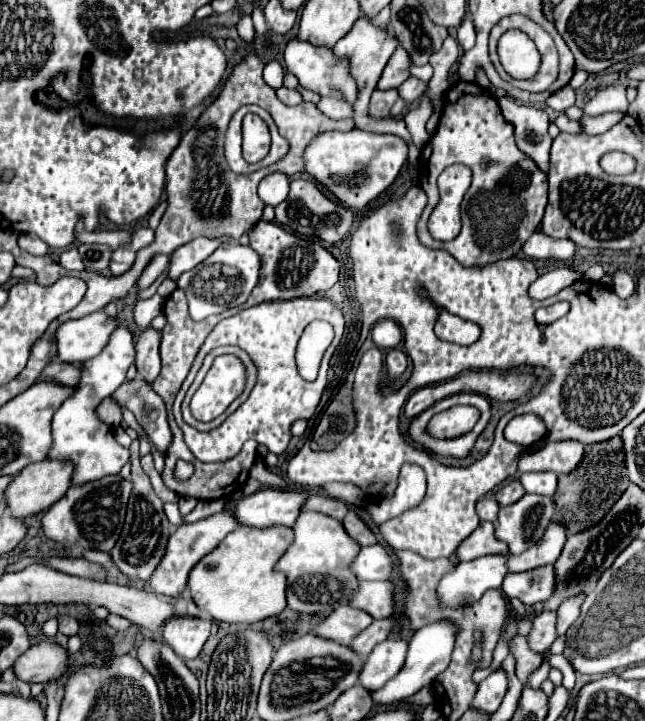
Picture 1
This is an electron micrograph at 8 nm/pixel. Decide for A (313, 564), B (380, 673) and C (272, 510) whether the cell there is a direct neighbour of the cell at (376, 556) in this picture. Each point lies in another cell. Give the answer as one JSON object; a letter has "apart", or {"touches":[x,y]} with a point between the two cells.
{"A":{"touches":[350,566]},"B":"apart","C":"apart"}

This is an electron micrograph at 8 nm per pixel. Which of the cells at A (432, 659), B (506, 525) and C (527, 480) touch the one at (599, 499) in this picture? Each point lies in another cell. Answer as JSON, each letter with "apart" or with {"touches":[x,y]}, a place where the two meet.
{"A":"apart","B":{"touches":[554,508]},"C":{"touches":[556,486]}}

